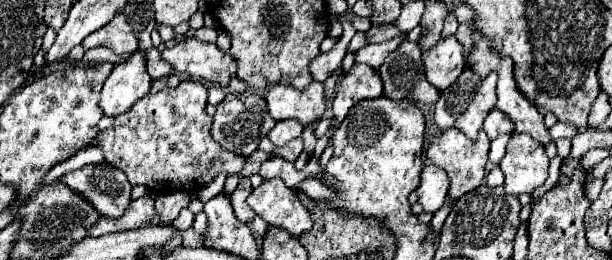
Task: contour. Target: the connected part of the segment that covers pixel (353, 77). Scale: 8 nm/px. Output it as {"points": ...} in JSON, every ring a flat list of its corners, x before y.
{"points":[[354,63,352,69,338,83,338,91,332,99,332,113,338,121,342,121,354,103,380,95,382,95,382,81,378,71,374,71,368,65]]}

